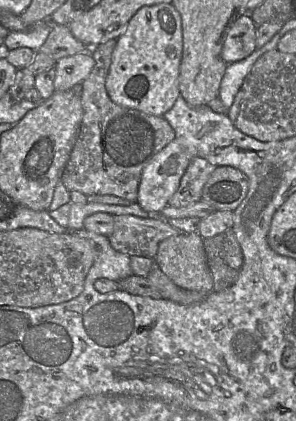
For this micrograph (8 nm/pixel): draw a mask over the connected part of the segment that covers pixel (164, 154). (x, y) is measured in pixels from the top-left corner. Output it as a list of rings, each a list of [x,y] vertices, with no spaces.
[[[175,139],[157,153],[142,171],[136,200],[140,207],[150,214],[160,214],[193,158]]]

